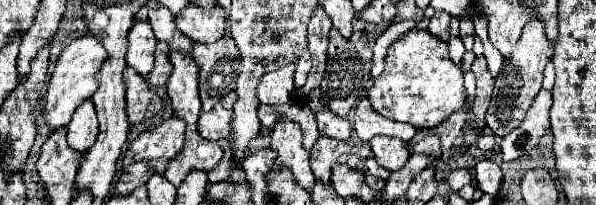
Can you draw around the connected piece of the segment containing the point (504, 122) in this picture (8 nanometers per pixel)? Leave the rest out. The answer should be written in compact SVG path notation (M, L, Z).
M534 18L532 22L528 22L528 26L524 26L516 48L512 48L508 56L504 56L504 66L496 76L494 94L490 100L490 108L486 112L486 124L496 136L504 136L516 126L520 126L528 106L532 106L532 98L542 88L542 72L550 62L550 58L552 58L552 46L546 38L544 22Z

